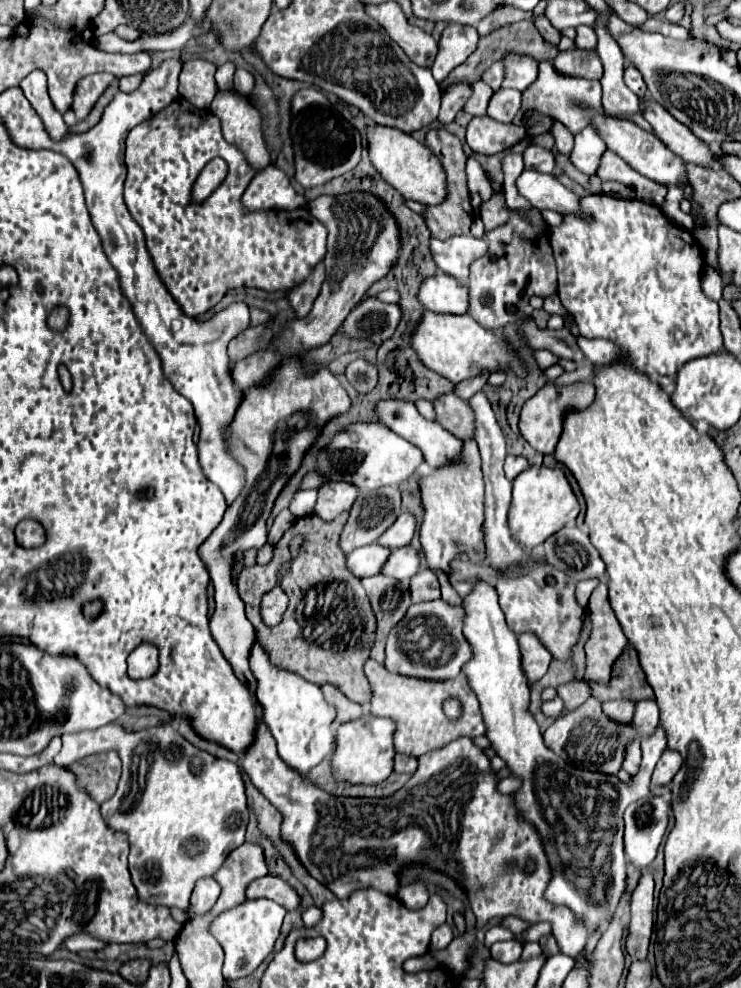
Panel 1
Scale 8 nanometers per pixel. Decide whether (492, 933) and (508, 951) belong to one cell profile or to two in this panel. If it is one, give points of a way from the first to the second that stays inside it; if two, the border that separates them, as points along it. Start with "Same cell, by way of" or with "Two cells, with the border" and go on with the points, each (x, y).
Two cells, with the border (490, 949), (490, 947), (495, 942), (509, 941), (515, 939)

